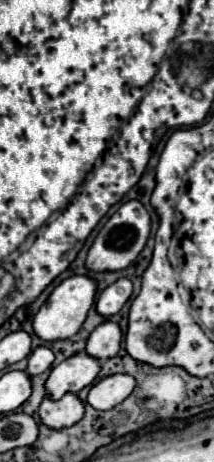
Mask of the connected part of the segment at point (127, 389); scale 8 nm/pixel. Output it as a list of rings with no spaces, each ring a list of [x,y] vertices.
[[[125,373],[109,375],[109,377],[103,377],[101,381],[91,385],[89,395],[87,395],[87,403],[93,409],[107,411],[107,409],[113,409],[115,405],[119,405],[121,401],[125,401],[133,389],[135,389],[133,377],[129,377]]]

